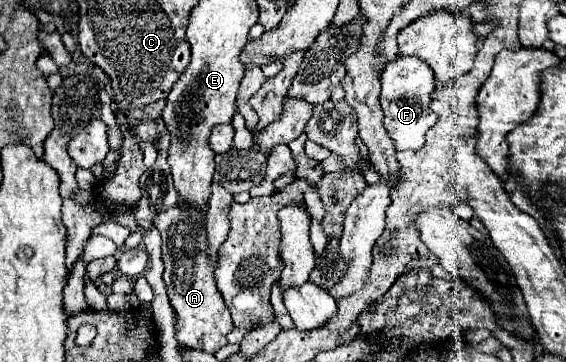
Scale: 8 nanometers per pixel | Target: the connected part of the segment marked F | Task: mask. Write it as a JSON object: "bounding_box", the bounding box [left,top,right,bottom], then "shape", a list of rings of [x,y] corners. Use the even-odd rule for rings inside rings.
{"bounding_box":[380,57,436,151],"shape":[[[398,57],[396,61],[390,61],[384,67],[380,83],[382,83],[380,105],[384,111],[384,127],[392,137],[396,149],[420,151],[426,143],[428,129],[436,123],[436,115],[430,109],[430,97],[434,91],[432,69],[416,57]]]}

